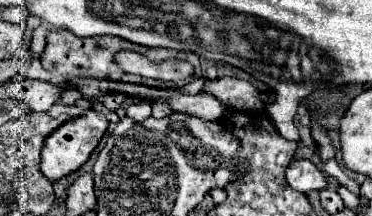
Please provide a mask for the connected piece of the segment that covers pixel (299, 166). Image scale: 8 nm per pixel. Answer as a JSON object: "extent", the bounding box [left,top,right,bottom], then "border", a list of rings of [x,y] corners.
{"extent":[286,160,328,192],"border":[[[292,160],[292,164],[286,170],[286,180],[288,186],[300,192],[310,192],[310,190],[326,190],[328,182],[326,176],[308,160]]]}

